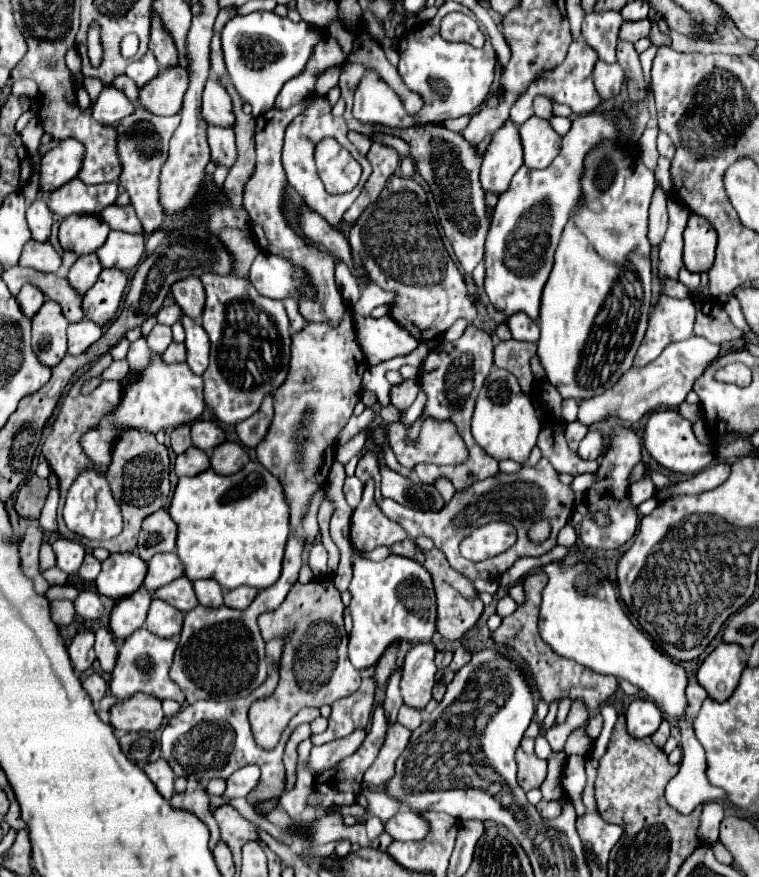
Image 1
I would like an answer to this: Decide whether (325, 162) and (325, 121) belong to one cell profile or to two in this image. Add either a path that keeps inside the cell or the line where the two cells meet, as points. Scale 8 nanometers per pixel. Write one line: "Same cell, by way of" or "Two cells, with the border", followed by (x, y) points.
Two cells, with the border (353, 157), (347, 149), (344, 149), (333, 138), (325, 138), (313, 150)

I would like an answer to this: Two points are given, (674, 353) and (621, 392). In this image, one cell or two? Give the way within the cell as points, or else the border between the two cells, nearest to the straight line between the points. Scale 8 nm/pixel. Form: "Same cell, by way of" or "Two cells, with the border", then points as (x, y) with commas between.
Same cell, by way of (664, 379), (625, 392)

